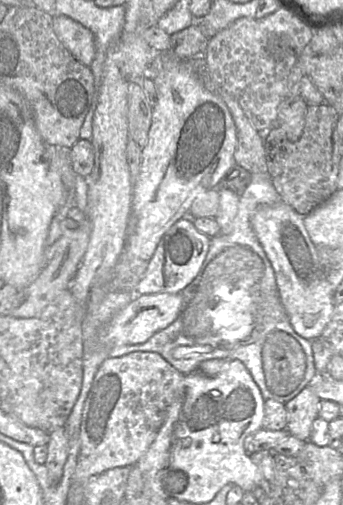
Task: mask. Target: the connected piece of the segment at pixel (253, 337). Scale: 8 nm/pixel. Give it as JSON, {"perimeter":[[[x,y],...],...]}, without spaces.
{"perimeter":[[[252,172],[250,182],[241,195],[237,215],[229,234],[214,236],[210,240],[206,259],[196,278],[182,290],[183,308],[177,319],[167,328],[156,332],[141,344],[114,346],[108,357],[121,357],[132,352],[160,354],[182,374],[196,373],[200,364],[208,359],[238,359],[248,369],[265,401],[275,400],[286,404],[313,381],[318,374],[311,340],[298,335],[289,322],[280,301],[273,267],[268,260],[251,226],[251,217],[263,205],[281,202],[280,194],[261,172]]]}

